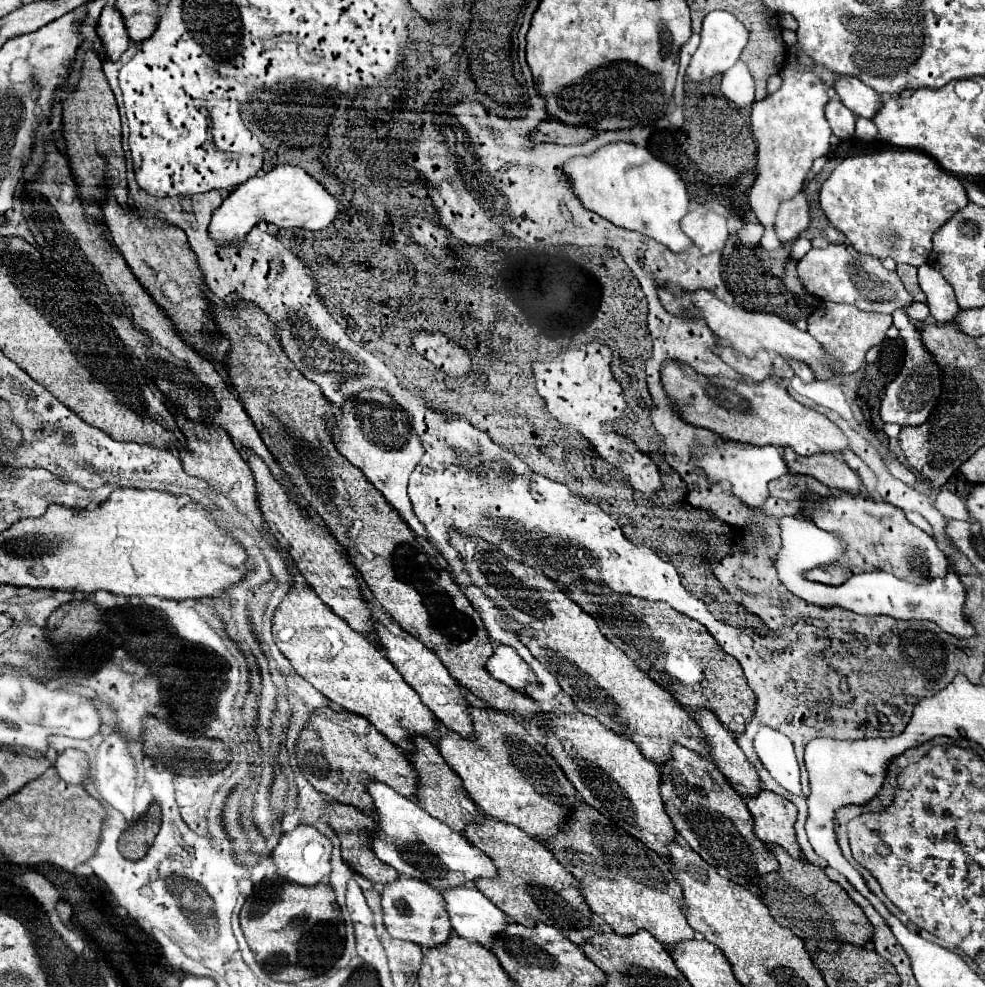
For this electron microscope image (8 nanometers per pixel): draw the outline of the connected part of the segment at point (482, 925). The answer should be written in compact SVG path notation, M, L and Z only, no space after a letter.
M455 887L443 895L453 931L471 943L491 949L493 939L509 925L509 917L477 887Z

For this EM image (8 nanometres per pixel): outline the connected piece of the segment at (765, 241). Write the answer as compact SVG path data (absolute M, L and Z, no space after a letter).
M767 227L765 229L765 233L761 237L761 247L765 247L767 251L775 251L775 249L781 247L781 241L779 241L779 237L775 233L775 227Z

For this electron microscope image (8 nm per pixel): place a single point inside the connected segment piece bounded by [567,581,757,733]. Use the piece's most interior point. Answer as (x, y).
(678, 653)

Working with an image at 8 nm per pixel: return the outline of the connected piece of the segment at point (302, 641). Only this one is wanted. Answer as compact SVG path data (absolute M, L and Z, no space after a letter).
M299 573L293 577L297 583L273 617L273 639L281 653L291 661L293 669L329 701L365 717L391 743L407 749L409 753L413 751L415 735L435 739L441 733L437 717L421 703L415 689L389 663L389 659L337 617L313 593L313 589L307 587Z

